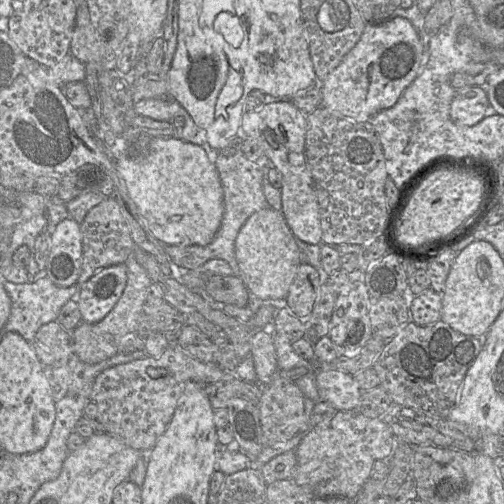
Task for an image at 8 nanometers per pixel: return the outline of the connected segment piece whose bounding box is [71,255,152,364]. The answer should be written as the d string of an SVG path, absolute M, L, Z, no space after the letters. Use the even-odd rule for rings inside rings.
M134 255L129 256L124 264L127 269L127 283L114 308L101 321L94 324L81 322L71 332L73 354L82 362L97 364L120 353L120 340L137 329L138 316L145 304L147 290L152 281Z

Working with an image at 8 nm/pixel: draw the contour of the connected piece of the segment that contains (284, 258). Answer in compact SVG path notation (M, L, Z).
M272 207L263 208L254 212L240 228L235 240L235 257L240 269L240 278L243 280L252 296L275 307L285 307L285 298L289 292L297 269L302 263L302 255L295 242L295 236L290 230L281 211Z

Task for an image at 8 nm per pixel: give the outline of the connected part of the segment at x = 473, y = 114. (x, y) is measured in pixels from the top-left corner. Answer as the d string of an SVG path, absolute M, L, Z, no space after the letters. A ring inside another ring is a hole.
M464 87L455 91L450 117L456 124L473 126L487 116L488 109L493 108L483 87Z

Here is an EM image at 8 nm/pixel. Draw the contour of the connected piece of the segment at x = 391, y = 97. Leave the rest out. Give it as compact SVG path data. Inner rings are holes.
M392 17L379 24L367 24L353 49L322 83L318 83L322 107L349 120L369 123L379 111L394 106L405 89L415 80L422 68L423 51L419 32L405 18Z

